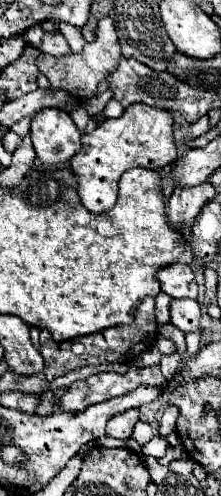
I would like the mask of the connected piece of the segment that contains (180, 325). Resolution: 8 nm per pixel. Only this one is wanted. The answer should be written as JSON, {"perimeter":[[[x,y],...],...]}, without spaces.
{"perimeter":[[[192,298],[170,302],[170,322],[182,332],[198,332],[200,328],[200,304]]]}

